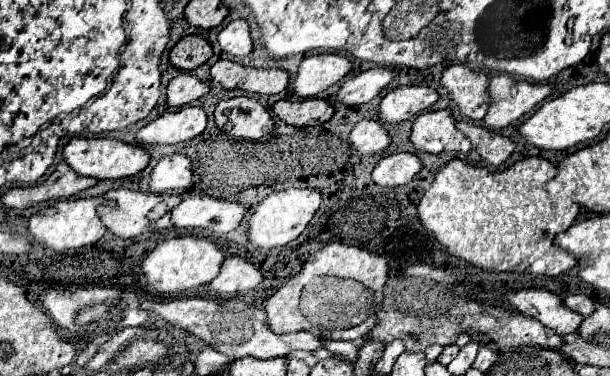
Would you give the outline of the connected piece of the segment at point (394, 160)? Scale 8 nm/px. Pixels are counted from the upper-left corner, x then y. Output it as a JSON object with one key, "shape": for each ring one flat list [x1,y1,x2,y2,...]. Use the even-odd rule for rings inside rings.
{"shape":[[401,152,383,158,375,170,373,170,373,180,379,186,403,186,411,182,423,168,423,162,417,154,411,152]]}

